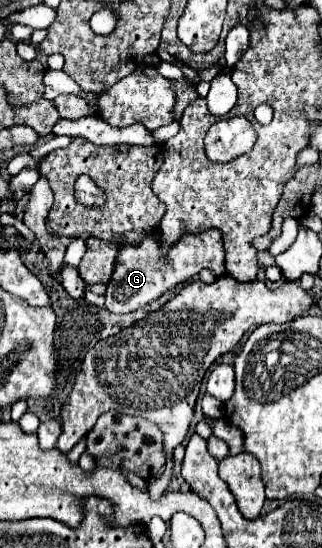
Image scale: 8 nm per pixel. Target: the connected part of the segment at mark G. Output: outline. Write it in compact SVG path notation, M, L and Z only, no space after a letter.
M209 229L199 235L185 235L167 253L167 257L163 257L161 237L157 233L151 233L141 245L119 245L115 273L105 293L105 307L109 313L133 313L137 309L143 309L147 303L161 297L169 289L175 289L183 281L195 277L201 269L209 269L215 277L219 277L225 273L223 257L223 241L217 229Z

